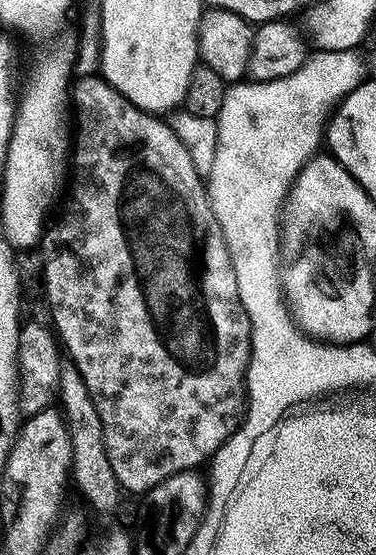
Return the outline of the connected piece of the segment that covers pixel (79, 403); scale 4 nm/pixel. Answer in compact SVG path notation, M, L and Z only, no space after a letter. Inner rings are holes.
M70 364L61 368L61 384L59 385L58 405L67 419L69 440L71 441L71 478L87 502L99 514L111 514L119 506L121 487L117 476L113 476L113 468L109 464L109 456L105 456L105 428L101 428L101 416L97 416L97 408L93 405L93 396L89 396L89 388L85 388L85 380L81 380L81 372Z

